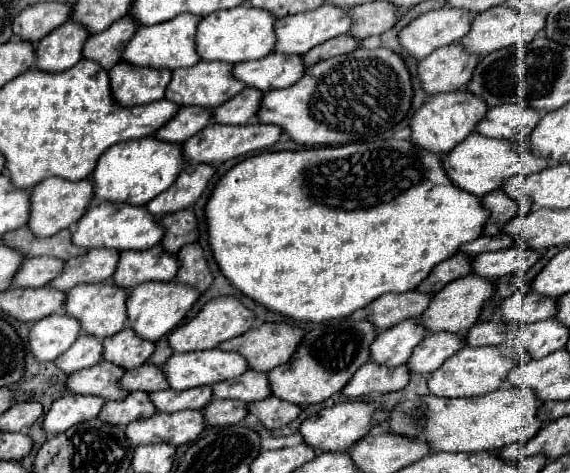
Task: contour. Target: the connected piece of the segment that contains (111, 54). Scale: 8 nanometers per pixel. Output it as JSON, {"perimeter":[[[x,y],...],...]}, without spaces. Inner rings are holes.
{"perimeter":[[[123,17],[103,33],[91,35],[83,45],[83,57],[99,63],[105,71],[109,71],[119,61],[119,55],[123,53],[127,39],[131,39],[135,31],[137,25],[133,23],[133,19]]]}

